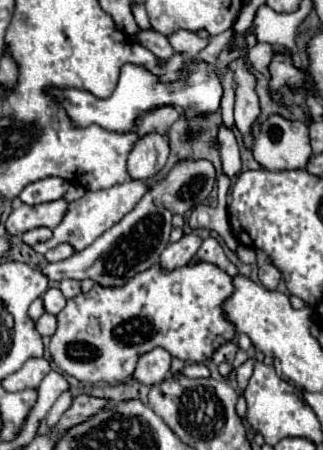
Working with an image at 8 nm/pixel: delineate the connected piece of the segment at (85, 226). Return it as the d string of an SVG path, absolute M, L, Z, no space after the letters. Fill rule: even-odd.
M134 178L126 180L124 184L120 186L114 186L114 188L108 188L108 190L98 190L98 192L92 192L88 190L80 200L74 200L68 204L68 212L64 216L64 220L54 228L54 236L48 240L48 242L40 242L34 246L36 252L44 254L46 250L62 244L62 242L70 242L74 246L74 250L84 250L86 246L90 246L104 230L112 228L126 212L130 212L138 200L144 196L144 192L148 190L146 182L134 182Z

